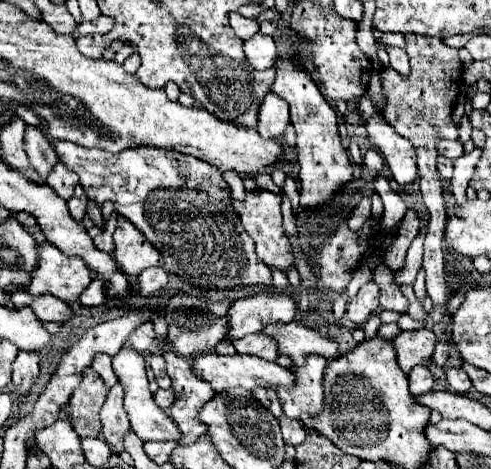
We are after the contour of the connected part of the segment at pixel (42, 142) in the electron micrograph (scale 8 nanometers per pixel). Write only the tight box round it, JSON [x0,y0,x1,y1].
[25,127,59,175]

